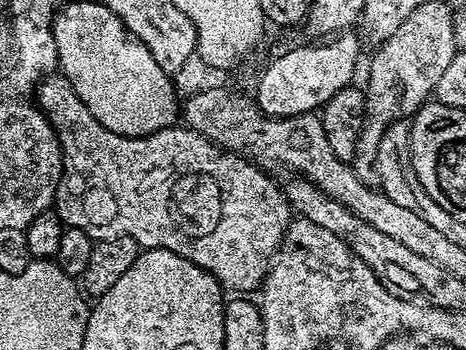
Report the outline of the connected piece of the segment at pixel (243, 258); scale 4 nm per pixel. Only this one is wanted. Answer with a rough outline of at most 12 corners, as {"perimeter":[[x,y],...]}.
{"perimeter":[[63,75],[38,85],[54,211],[232,294],[294,216],[257,166],[187,126],[114,134]]}

